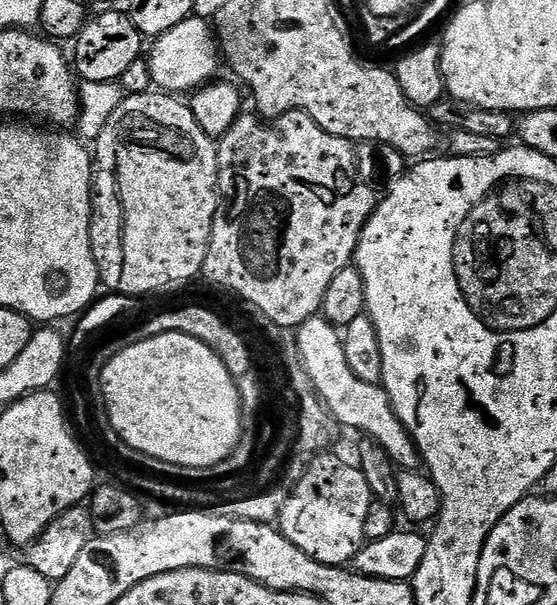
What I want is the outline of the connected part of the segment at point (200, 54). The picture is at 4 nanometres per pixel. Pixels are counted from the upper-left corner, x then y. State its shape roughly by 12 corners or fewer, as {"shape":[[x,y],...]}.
{"shape":[[202,18],[159,37],[147,57],[164,94],[213,79],[218,44]]}

